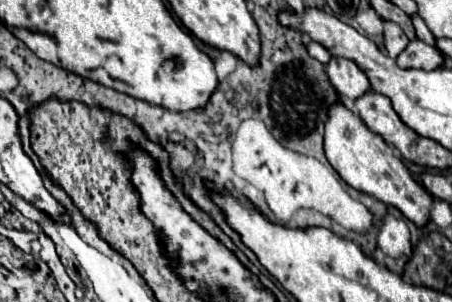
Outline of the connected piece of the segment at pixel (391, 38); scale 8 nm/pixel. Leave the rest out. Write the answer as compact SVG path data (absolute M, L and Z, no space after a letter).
M385 23L385 49L389 53L389 57L397 57L405 47L407 47L409 39L405 35L397 35L397 23Z

